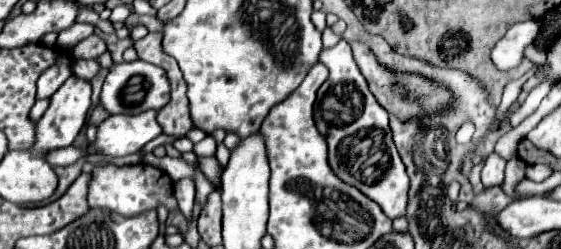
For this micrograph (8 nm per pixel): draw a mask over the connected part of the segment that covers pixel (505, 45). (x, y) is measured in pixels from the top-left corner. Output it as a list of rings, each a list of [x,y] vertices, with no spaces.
[[[528,20],[528,22],[516,22],[508,28],[506,36],[500,40],[498,46],[498,54],[496,56],[496,48],[492,52],[492,60],[500,70],[508,70],[520,64],[520,60],[524,58],[524,48],[528,44],[534,42],[536,38],[536,30],[540,30],[540,22]]]

